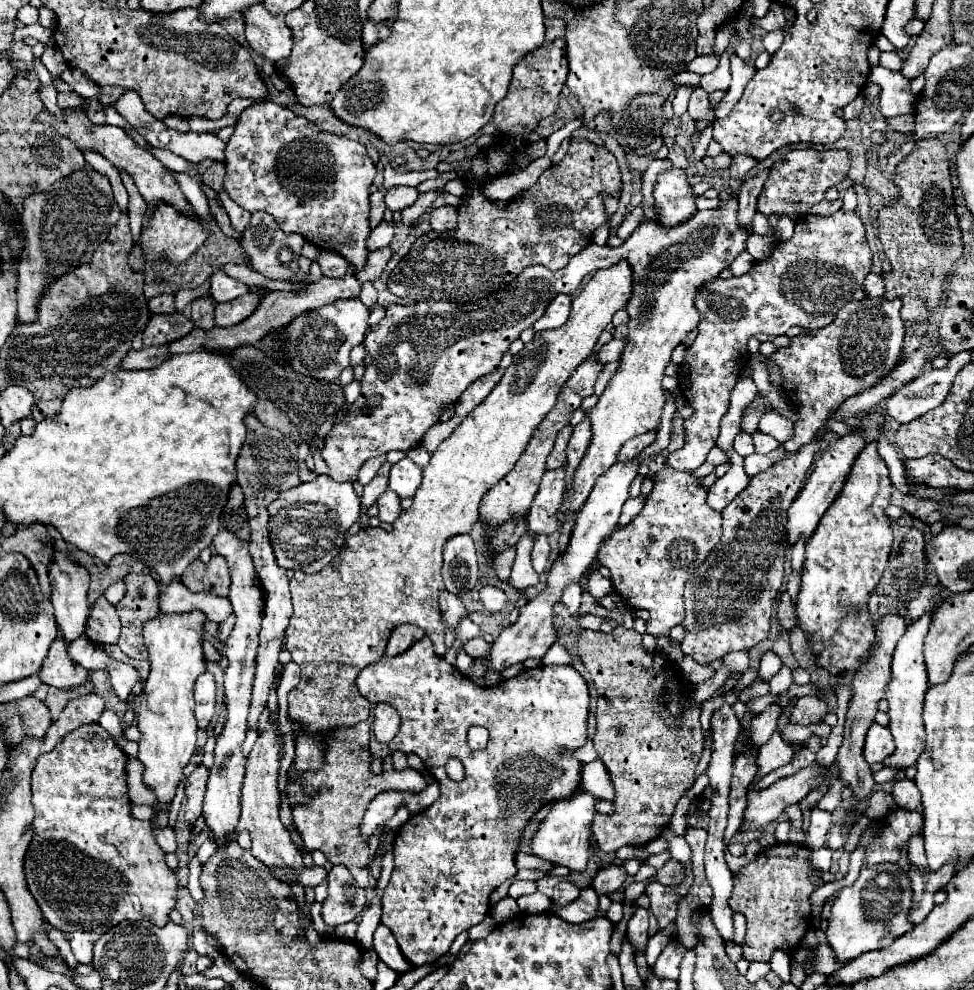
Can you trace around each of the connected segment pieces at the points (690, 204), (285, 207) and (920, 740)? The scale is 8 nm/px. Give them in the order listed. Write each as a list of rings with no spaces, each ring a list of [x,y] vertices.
[[[673,166],[659,174],[655,184],[655,202],[659,210],[659,222],[667,228],[687,220],[693,216],[693,212],[697,212],[695,194],[691,192],[685,170]]]
[[[259,102],[241,112],[235,124],[235,134],[225,148],[225,190],[233,202],[247,212],[271,214],[285,234],[301,234],[307,242],[321,250],[341,254],[355,270],[365,268],[369,256],[369,188],[377,174],[377,166],[371,162],[367,148],[349,138],[341,138],[329,132],[321,132],[313,122],[295,114],[291,108],[277,106],[273,102]]]
[[[933,612],[923,614],[915,624],[907,628],[907,632],[901,636],[891,664],[891,682],[887,686],[887,702],[889,702],[889,716],[891,724],[889,730],[895,738],[895,752],[883,760],[883,766],[905,770],[913,766],[919,758],[919,754],[925,748],[925,728],[923,728],[923,696],[929,688],[927,682],[927,670],[923,662],[923,640],[929,630],[929,620]]]

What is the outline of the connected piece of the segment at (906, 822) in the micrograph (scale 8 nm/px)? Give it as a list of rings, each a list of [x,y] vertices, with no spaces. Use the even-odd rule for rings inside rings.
[[[897,808],[881,822],[871,822],[861,836],[867,864],[897,862],[901,858],[901,848],[907,846],[909,838],[917,830],[921,830],[921,826],[923,826],[921,814],[903,808]],[[873,828],[877,830],[877,834],[873,834]]]

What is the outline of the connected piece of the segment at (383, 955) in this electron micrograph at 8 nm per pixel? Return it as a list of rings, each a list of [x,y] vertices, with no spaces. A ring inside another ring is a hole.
[[[379,924],[377,930],[375,930],[373,950],[397,974],[405,974],[405,972],[409,972],[413,968],[413,964],[405,956],[401,958],[401,948],[399,948],[397,940],[393,938],[393,934],[389,932],[389,928],[385,924]]]

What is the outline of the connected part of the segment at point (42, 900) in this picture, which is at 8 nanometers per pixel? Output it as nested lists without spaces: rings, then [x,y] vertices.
[[[85,724],[73,732],[69,732],[53,752],[49,754],[43,754],[39,756],[37,760],[37,766],[33,770],[33,782],[31,782],[31,790],[33,790],[33,806],[35,806],[35,820],[33,820],[33,840],[29,844],[29,850],[25,854],[25,880],[27,880],[27,886],[29,886],[29,892],[33,894],[33,898],[37,900],[41,912],[43,912],[43,918],[59,928],[71,948],[73,948],[73,954],[77,958],[79,964],[91,964],[93,960],[93,946],[95,942],[107,932],[109,926],[115,926],[123,920],[151,920],[155,926],[163,928],[167,922],[169,922],[169,912],[175,908],[177,904],[177,888],[179,888],[179,882],[177,882],[177,876],[175,872],[167,866],[165,862],[165,854],[163,850],[159,848],[159,844],[155,842],[155,836],[151,832],[151,822],[145,822],[145,820],[135,820],[131,818],[129,814],[129,808],[131,808],[131,802],[129,802],[129,796],[127,796],[127,774],[125,774],[125,762],[127,762],[127,754],[113,742],[113,738],[107,734],[105,728],[101,728],[99,724]]]

